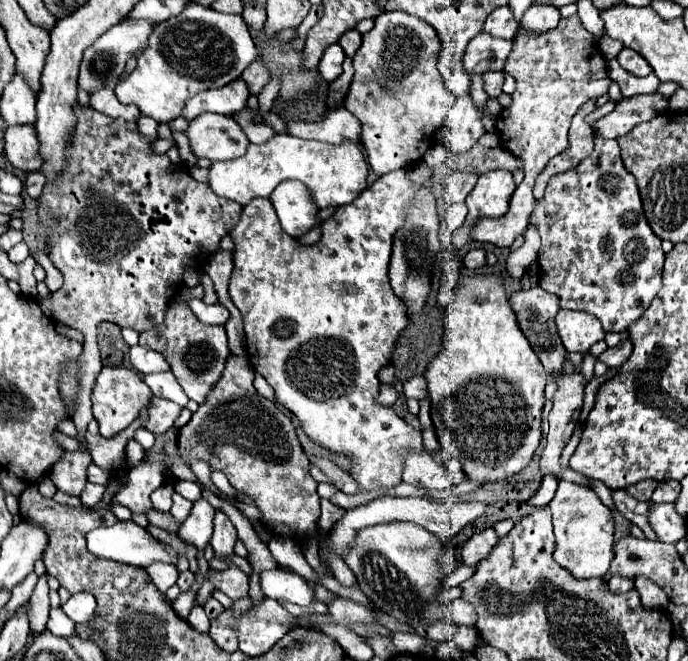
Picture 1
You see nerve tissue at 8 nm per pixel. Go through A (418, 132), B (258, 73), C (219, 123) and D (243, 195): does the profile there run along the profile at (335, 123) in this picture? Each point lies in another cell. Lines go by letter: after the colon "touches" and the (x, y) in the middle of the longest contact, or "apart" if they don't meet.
A: touches (357, 118)
B: apart
C: apart
D: touches (322, 140)

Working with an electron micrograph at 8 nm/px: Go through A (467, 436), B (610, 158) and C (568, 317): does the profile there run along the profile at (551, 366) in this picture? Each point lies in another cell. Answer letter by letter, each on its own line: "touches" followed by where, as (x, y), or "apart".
A: touches (526, 338)
B: touches (551, 294)
C: touches (558, 332)

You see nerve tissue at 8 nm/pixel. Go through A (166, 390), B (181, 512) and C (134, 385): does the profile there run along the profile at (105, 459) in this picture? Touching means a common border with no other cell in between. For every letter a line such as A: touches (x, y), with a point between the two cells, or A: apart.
A: apart
B: apart
C: touches (118, 432)

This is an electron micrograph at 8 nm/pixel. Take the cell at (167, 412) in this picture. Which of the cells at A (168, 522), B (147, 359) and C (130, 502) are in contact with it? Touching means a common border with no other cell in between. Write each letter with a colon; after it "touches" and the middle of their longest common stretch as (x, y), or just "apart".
A: apart
B: apart
C: touches (164, 432)

